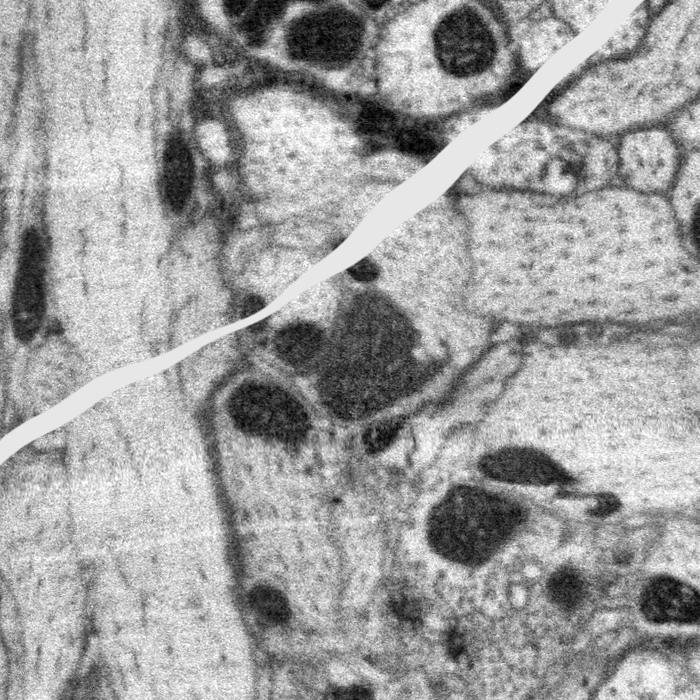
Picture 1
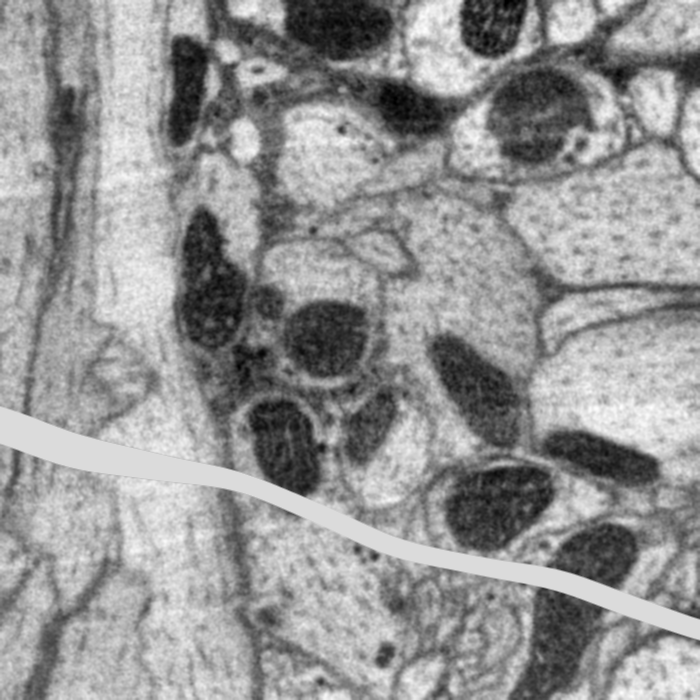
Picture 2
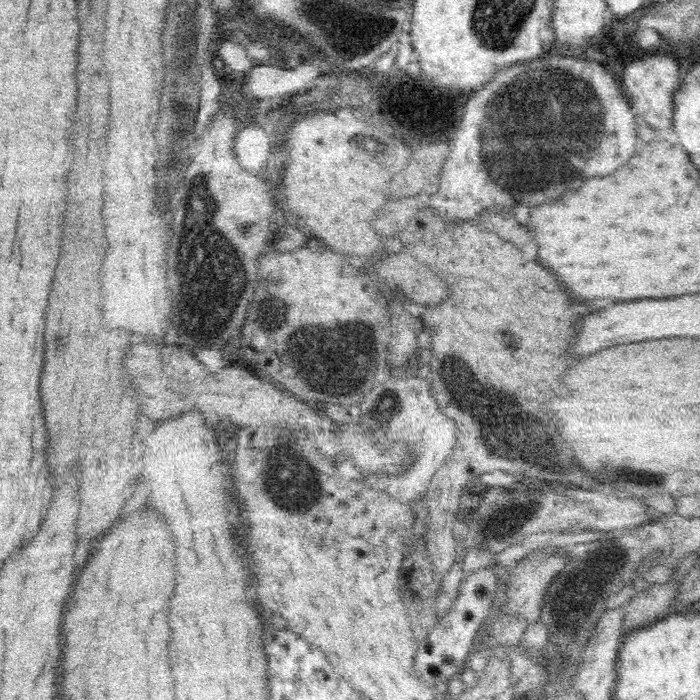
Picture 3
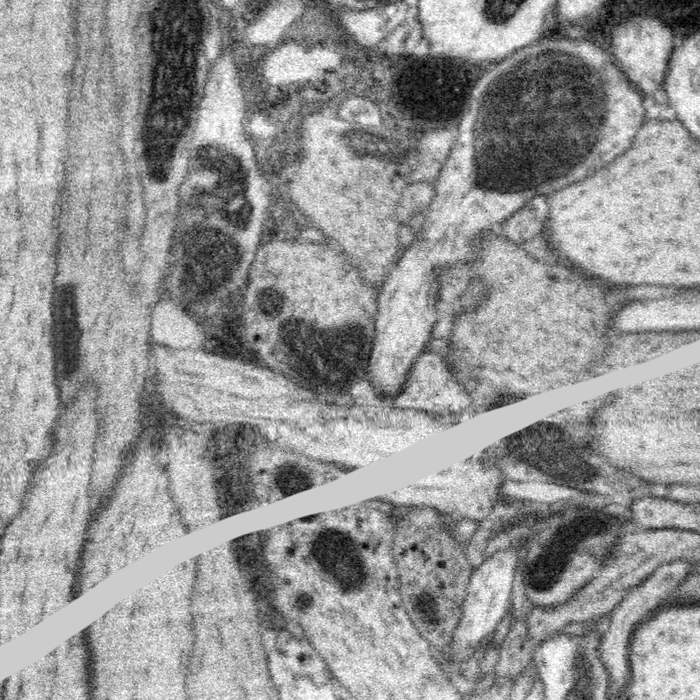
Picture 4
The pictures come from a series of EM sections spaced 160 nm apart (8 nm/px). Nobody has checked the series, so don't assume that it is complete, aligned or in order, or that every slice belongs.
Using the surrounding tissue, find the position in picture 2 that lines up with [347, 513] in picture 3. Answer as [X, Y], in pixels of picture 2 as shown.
[349, 505]

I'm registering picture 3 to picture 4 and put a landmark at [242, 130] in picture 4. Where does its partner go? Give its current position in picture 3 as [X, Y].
[248, 142]

